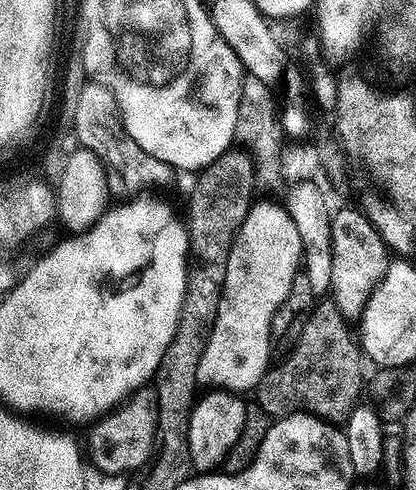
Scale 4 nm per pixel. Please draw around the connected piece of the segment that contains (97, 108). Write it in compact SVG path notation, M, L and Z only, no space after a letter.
M88 80L81 87L77 98L76 121L74 123L74 139L84 149L96 151L102 158L106 168L119 176L127 195L139 195L144 191L159 191L177 177L176 170L169 163L161 163L161 159L153 159L133 141L125 131L123 121L119 117L119 104L113 99L113 91L101 83Z

